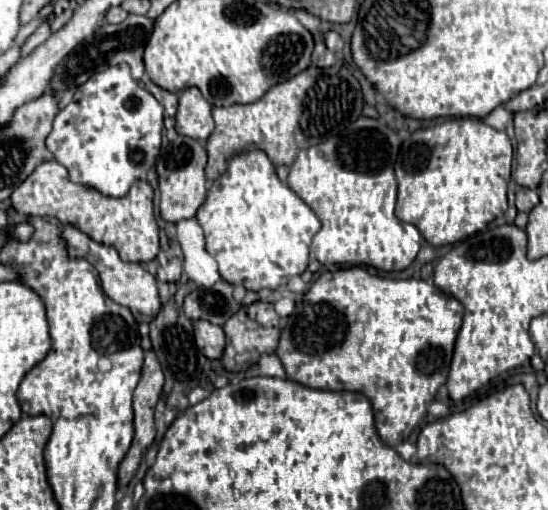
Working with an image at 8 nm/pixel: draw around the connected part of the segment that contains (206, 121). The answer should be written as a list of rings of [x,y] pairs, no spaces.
[[[190,87],[180,93],[180,103],[176,113],[176,131],[180,135],[202,139],[202,141],[206,141],[214,131],[212,107],[196,87]]]

